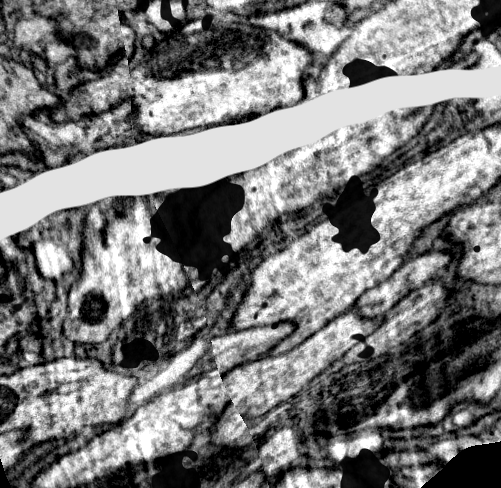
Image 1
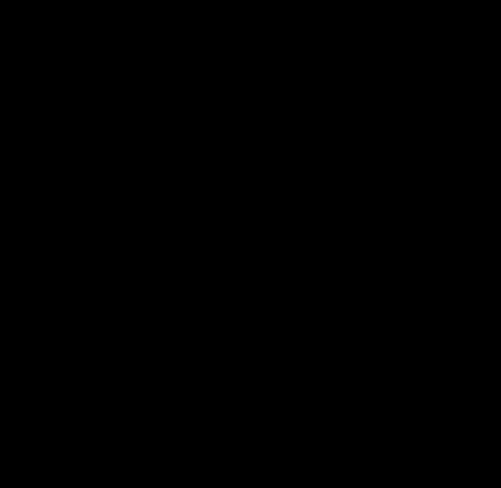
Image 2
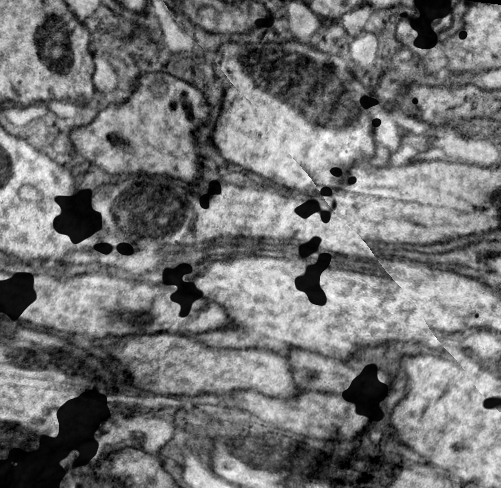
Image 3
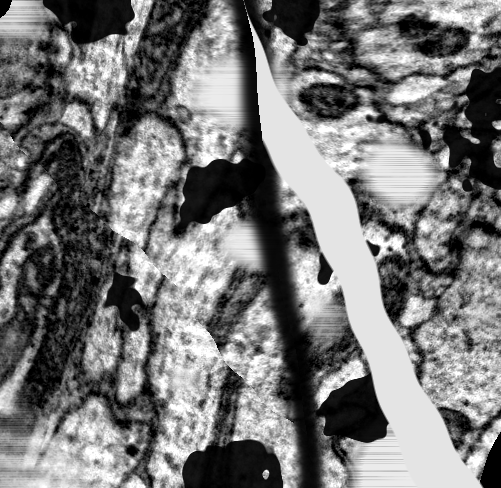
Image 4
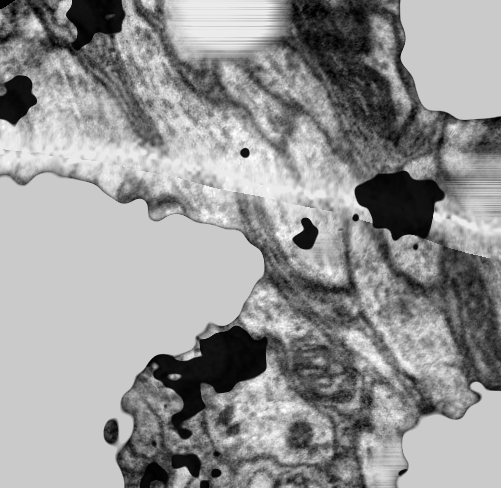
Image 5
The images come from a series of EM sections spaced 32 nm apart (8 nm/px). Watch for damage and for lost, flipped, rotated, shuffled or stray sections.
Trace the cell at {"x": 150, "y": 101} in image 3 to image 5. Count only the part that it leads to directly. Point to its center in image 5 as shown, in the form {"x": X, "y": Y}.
{"x": 259, "y": 414}

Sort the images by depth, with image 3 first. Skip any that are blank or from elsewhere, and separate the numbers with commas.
3, 5, 1, 4

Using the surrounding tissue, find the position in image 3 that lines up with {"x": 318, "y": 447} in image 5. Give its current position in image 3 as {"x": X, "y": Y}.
{"x": 98, "y": 146}

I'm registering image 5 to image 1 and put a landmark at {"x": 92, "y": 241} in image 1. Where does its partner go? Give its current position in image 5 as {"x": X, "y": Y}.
{"x": 245, "y": 444}

